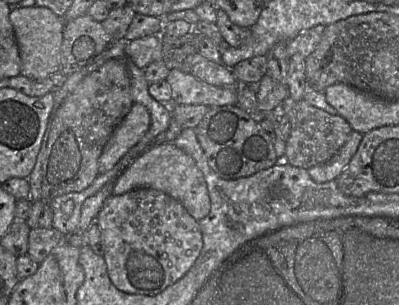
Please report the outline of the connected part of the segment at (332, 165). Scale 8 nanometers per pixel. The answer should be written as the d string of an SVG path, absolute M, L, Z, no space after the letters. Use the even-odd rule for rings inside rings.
M352 130L345 144L330 160L310 167L308 173L312 180L316 183L325 183L338 178L357 151L363 135Z

